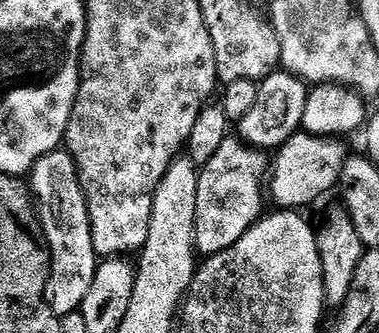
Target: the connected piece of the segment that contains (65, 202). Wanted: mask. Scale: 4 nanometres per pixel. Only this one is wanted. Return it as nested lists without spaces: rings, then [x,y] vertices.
[[[57,149],[42,156],[30,172],[30,190],[40,212],[48,252],[52,255],[52,275],[48,278],[44,296],[52,312],[63,317],[79,311],[82,301],[86,301],[86,293],[90,293],[90,285],[94,285],[98,266],[86,197],[80,188],[76,163],[67,150]]]

